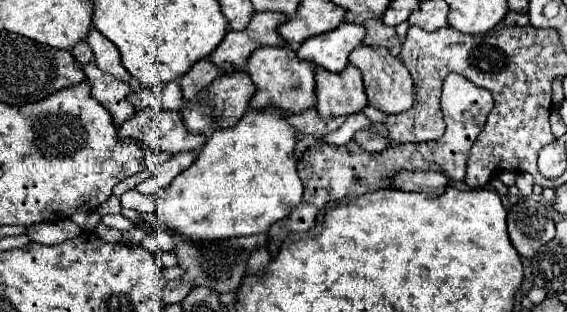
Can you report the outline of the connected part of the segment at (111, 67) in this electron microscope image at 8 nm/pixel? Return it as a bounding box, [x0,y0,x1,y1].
[87,28,133,84]

